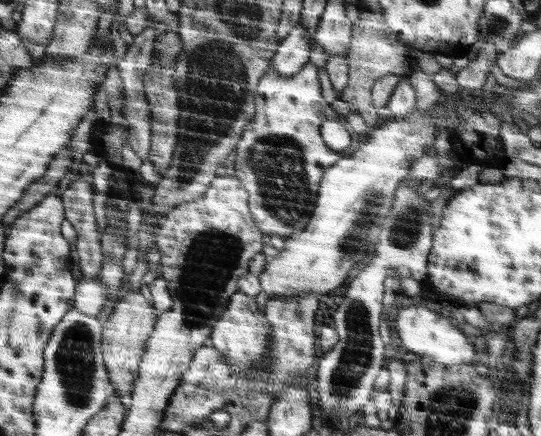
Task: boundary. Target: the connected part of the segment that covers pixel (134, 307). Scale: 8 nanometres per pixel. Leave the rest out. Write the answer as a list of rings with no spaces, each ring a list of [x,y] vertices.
[[[132,291],[120,296],[119,302],[114,306],[113,314],[104,322],[103,357],[106,358],[111,385],[115,386],[115,393],[121,398],[125,399],[125,394],[129,394],[131,382],[137,378],[137,368],[141,368],[139,362],[142,362],[143,348],[146,348],[159,317],[160,314],[154,305],[151,305],[141,293]]]

